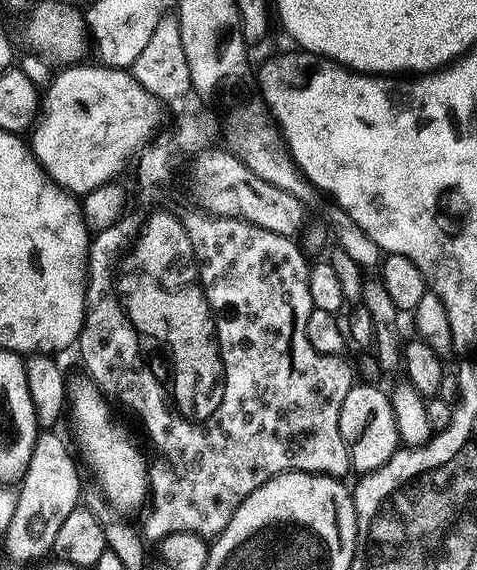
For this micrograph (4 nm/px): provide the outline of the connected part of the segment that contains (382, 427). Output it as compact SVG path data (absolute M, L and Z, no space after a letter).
M355 383L351 391L347 391L343 407L339 407L339 431L343 435L345 446L349 448L349 463L354 474L364 475L383 467L399 447L390 394L385 394L373 385Z

